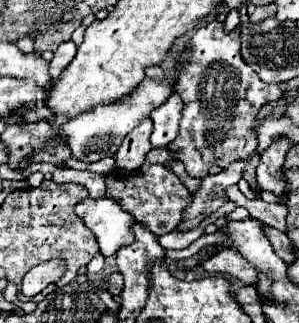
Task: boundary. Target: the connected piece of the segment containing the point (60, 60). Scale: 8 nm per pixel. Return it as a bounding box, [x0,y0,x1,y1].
[50,40,76,80]

